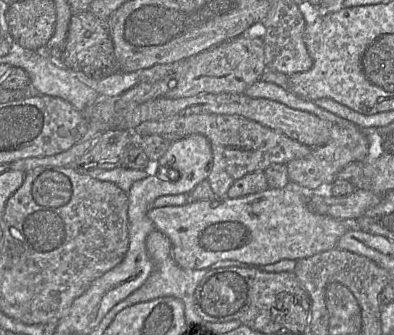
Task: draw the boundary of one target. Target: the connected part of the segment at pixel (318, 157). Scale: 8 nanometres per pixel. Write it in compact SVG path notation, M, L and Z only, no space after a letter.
M333 125L330 139L322 146L312 148L308 156L286 164L290 182L299 184L307 192L322 191L334 182L336 174L349 163L367 158L368 139L359 128L345 128Z

